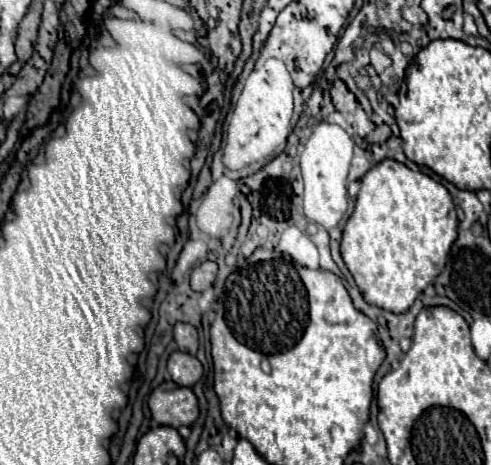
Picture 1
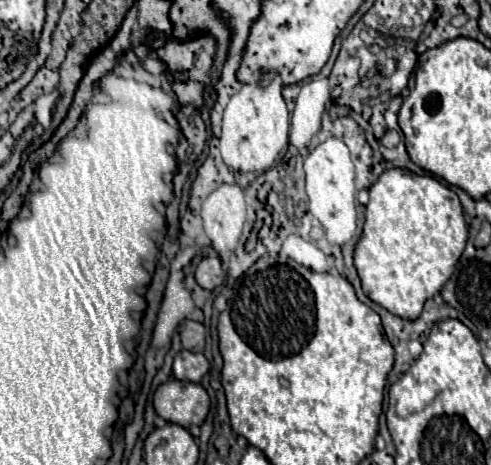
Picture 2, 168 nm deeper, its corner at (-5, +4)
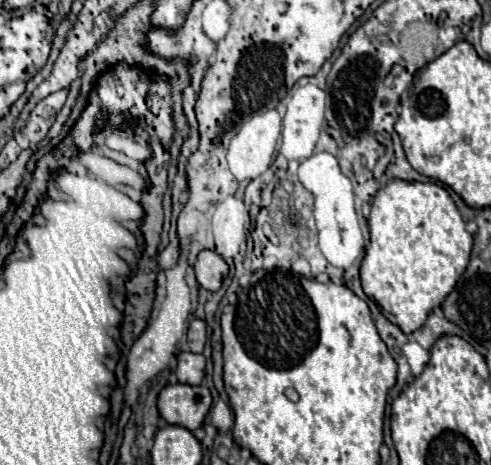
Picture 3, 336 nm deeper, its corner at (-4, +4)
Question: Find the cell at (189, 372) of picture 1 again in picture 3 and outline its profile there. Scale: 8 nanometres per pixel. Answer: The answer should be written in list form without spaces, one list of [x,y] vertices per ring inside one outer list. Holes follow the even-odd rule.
[[[181,352],[177,356],[177,380],[181,384],[197,386],[205,374],[205,356],[193,352]]]

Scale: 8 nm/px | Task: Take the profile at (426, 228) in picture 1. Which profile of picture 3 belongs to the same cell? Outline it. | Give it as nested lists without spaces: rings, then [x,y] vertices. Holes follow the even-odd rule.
[[[391,180],[375,194],[371,202],[369,216],[371,240],[361,262],[361,284],[363,292],[373,298],[383,316],[397,324],[405,334],[415,332],[425,322],[427,314],[443,302],[443,298],[453,290],[455,282],[469,264],[469,254],[473,246],[473,236],[467,232],[465,222],[449,196],[449,192],[435,182],[407,182]]]

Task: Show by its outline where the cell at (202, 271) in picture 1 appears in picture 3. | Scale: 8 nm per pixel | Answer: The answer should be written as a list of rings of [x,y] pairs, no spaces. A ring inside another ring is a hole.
[[[203,250],[199,256],[197,256],[197,262],[195,262],[195,276],[197,276],[197,282],[209,290],[209,292],[217,292],[221,288],[221,282],[223,278],[227,276],[229,272],[229,266],[225,264],[225,260],[221,256],[217,256],[215,252],[211,250]]]

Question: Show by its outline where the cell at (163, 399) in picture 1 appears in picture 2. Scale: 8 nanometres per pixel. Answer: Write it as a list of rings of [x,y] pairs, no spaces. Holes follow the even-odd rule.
[[[168,380],[162,386],[158,386],[158,390],[154,392],[154,408],[158,412],[158,416],[162,416],[166,422],[178,424],[188,428],[190,424],[202,424],[206,414],[210,412],[210,396],[208,392],[200,386],[200,384],[190,384],[190,382],[182,382],[182,380]]]

